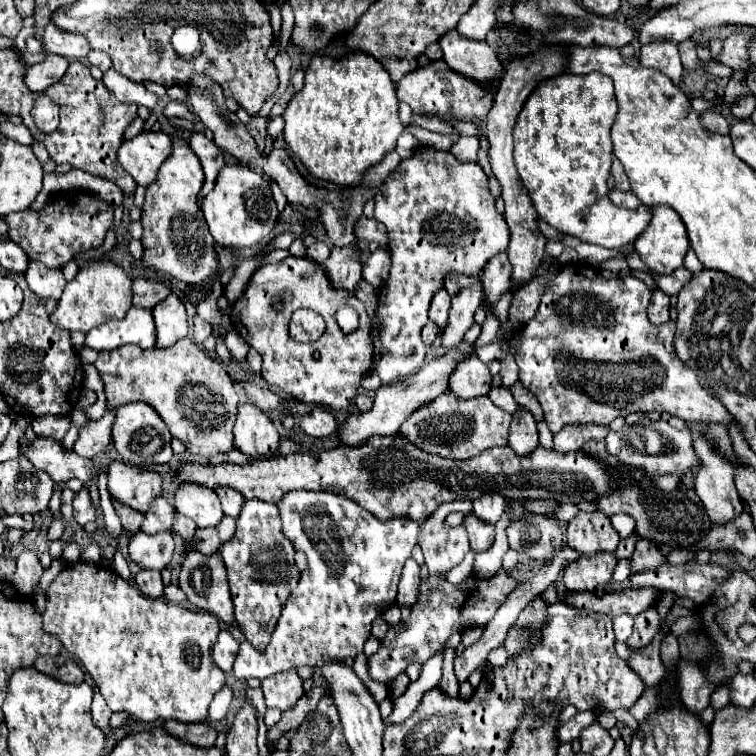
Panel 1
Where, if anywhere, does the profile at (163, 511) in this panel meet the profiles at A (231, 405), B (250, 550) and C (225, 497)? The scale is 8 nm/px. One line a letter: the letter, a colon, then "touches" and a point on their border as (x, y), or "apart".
A: apart
B: apart
C: apart

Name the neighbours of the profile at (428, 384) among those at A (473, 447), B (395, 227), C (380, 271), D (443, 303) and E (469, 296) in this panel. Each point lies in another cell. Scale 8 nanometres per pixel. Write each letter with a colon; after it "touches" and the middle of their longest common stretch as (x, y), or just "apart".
A: touches (413, 412)
B: touches (405, 376)
C: apart
D: apart
E: touches (455, 346)

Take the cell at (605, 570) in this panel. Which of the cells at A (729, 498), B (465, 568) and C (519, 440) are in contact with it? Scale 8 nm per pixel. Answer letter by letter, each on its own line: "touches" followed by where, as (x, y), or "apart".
A: apart
B: apart
C: apart

